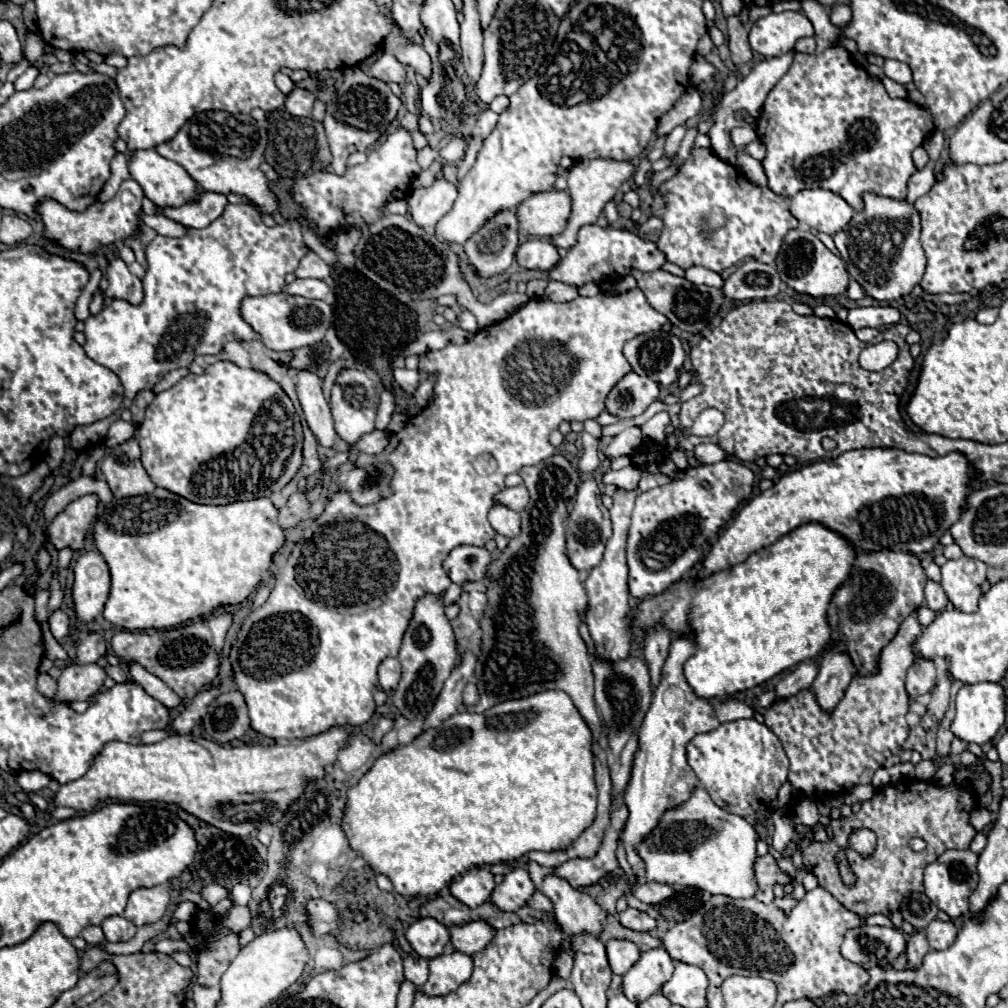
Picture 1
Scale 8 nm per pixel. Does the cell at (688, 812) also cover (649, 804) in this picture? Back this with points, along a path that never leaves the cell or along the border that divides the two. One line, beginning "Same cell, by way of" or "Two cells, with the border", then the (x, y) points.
Two cells, with the border (642, 859), (638, 852), (640, 844), (658, 826), (664, 812), (682, 806), (684, 802), (690, 799), (692, 792), (699, 787)

